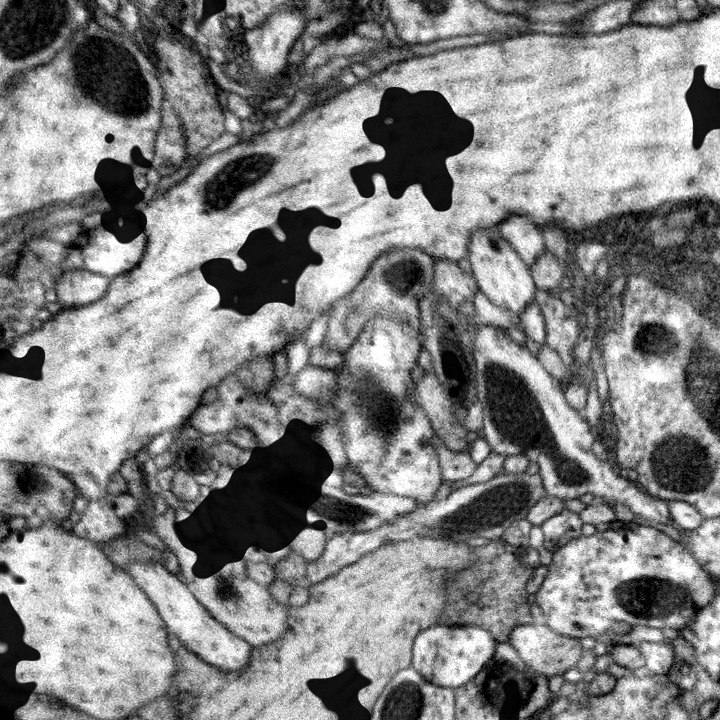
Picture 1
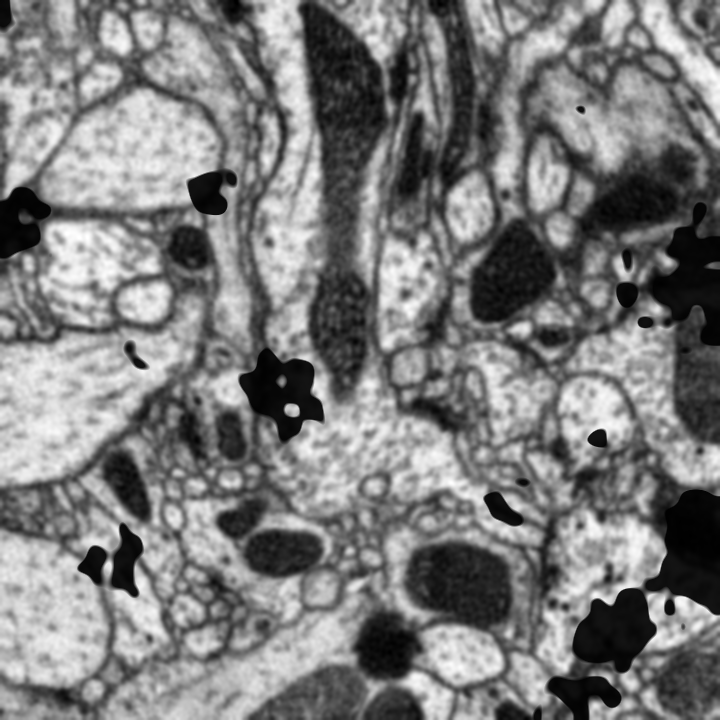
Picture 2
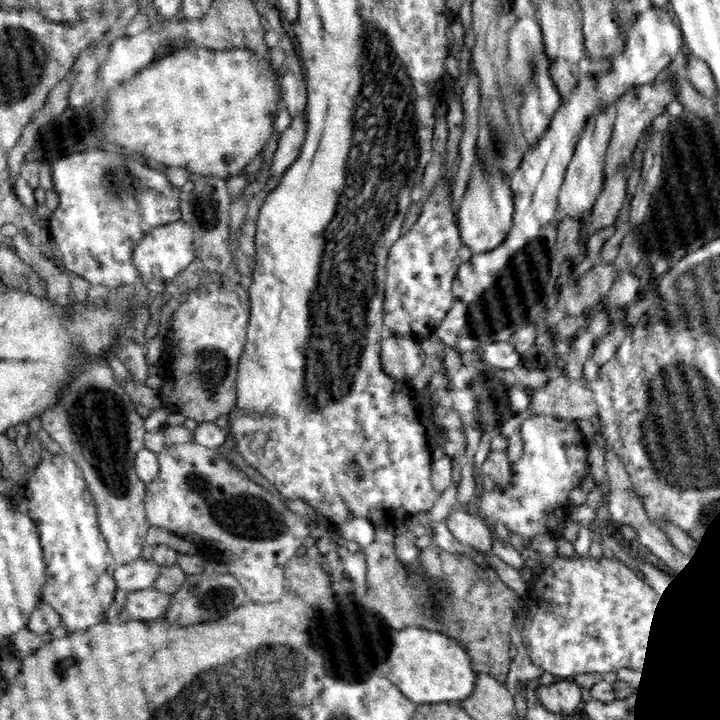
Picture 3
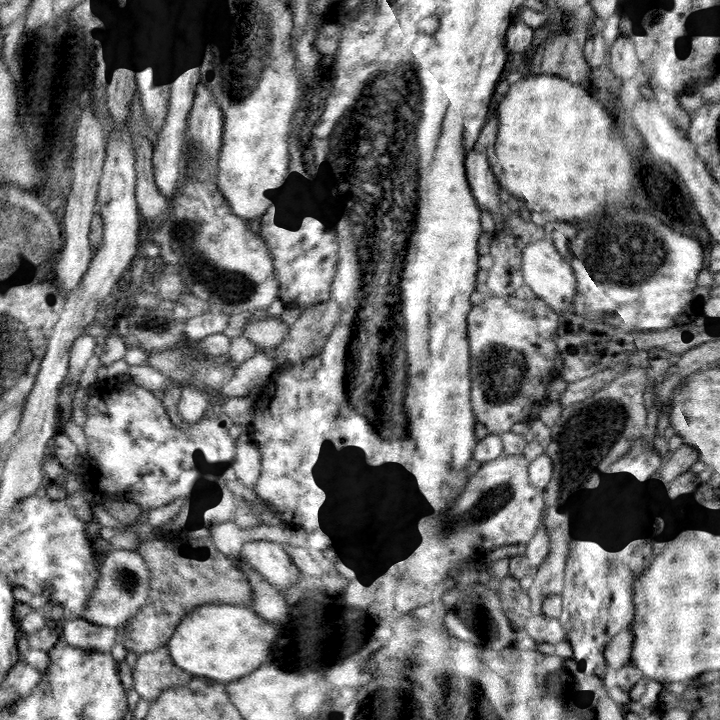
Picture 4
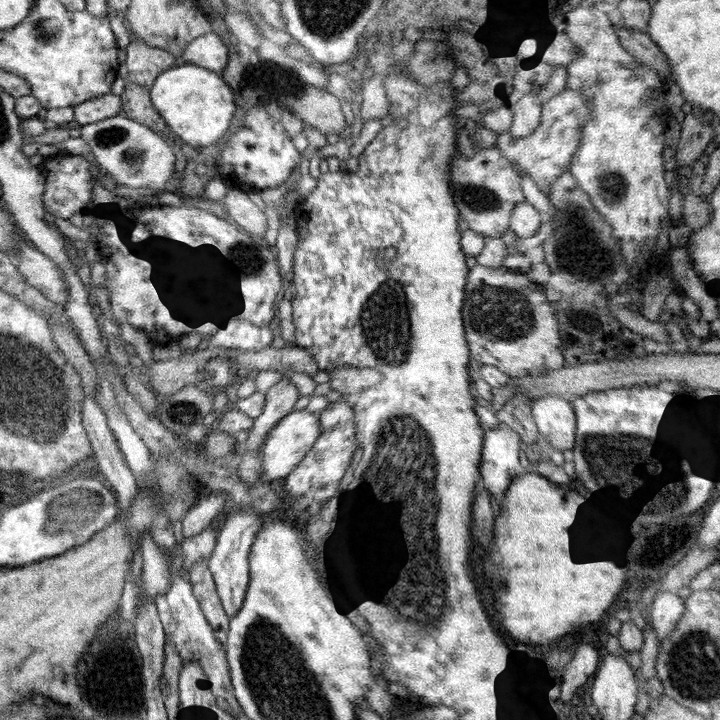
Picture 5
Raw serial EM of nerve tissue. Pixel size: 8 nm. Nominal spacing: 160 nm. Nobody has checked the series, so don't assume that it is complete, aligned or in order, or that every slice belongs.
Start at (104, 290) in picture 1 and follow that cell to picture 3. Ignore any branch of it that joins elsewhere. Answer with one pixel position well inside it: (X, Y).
(170, 250)

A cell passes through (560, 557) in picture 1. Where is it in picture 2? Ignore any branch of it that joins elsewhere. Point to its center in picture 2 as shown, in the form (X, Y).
(601, 586)

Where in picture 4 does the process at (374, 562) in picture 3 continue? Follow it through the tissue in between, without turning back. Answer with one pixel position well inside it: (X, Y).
(181, 578)

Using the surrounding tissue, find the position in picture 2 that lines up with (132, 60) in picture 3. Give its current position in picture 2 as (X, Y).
(84, 108)

